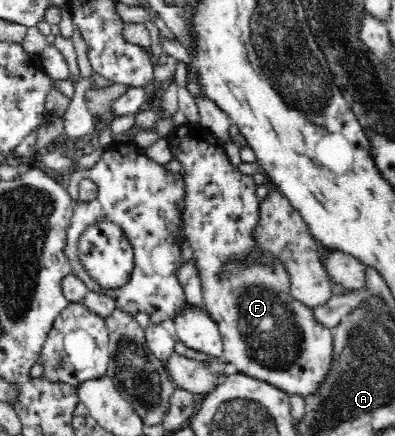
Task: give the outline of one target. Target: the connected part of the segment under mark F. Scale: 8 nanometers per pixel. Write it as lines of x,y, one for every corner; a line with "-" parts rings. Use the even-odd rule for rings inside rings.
189,123
188,125
175,127
165,138
167,139
168,147
170,147
172,161
178,161
180,167
182,167
179,173
182,183
184,183
184,195
182,196
180,206
180,242
192,249
192,259
194,259
194,265
198,269
198,277
200,277
200,285
202,285
202,301
204,301
204,307
208,309
208,313
212,316
212,320
215,320
219,325
219,332
223,341
223,356
228,363
231,363
230,365
234,372
264,380
287,391
288,395
297,394
306,397
315,390
315,387
321,382
331,364
333,333
330,333
331,329
324,325
324,322
320,323
316,320
315,312
312,308
292,298
292,290
290,290
291,275
288,272
288,266
280,258
274,258
271,262
268,262
268,252
261,248
255,236
260,223
261,202
258,199
258,195
256,195
258,185
256,185
254,177
252,175
244,175
237,167
234,167
230,163
230,159
228,159
224,144
213,134
212,129
208,129
208,127
200,123

